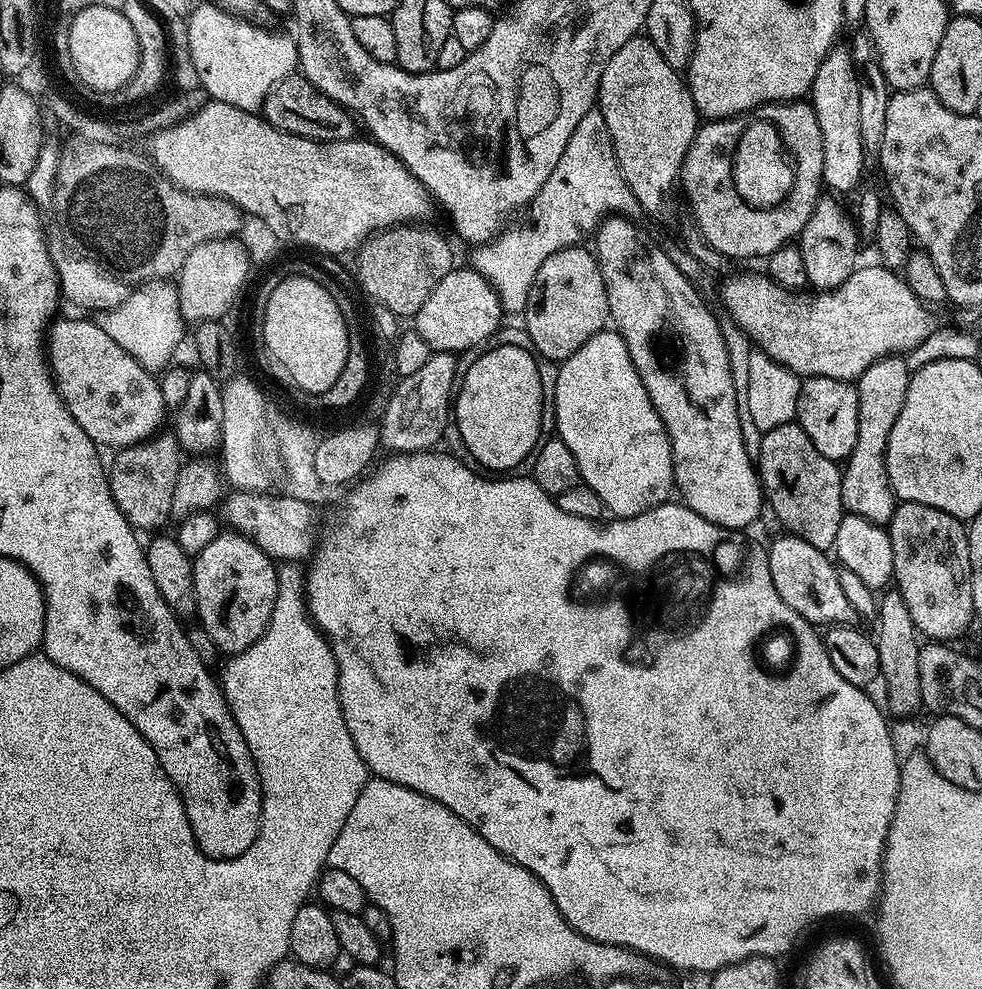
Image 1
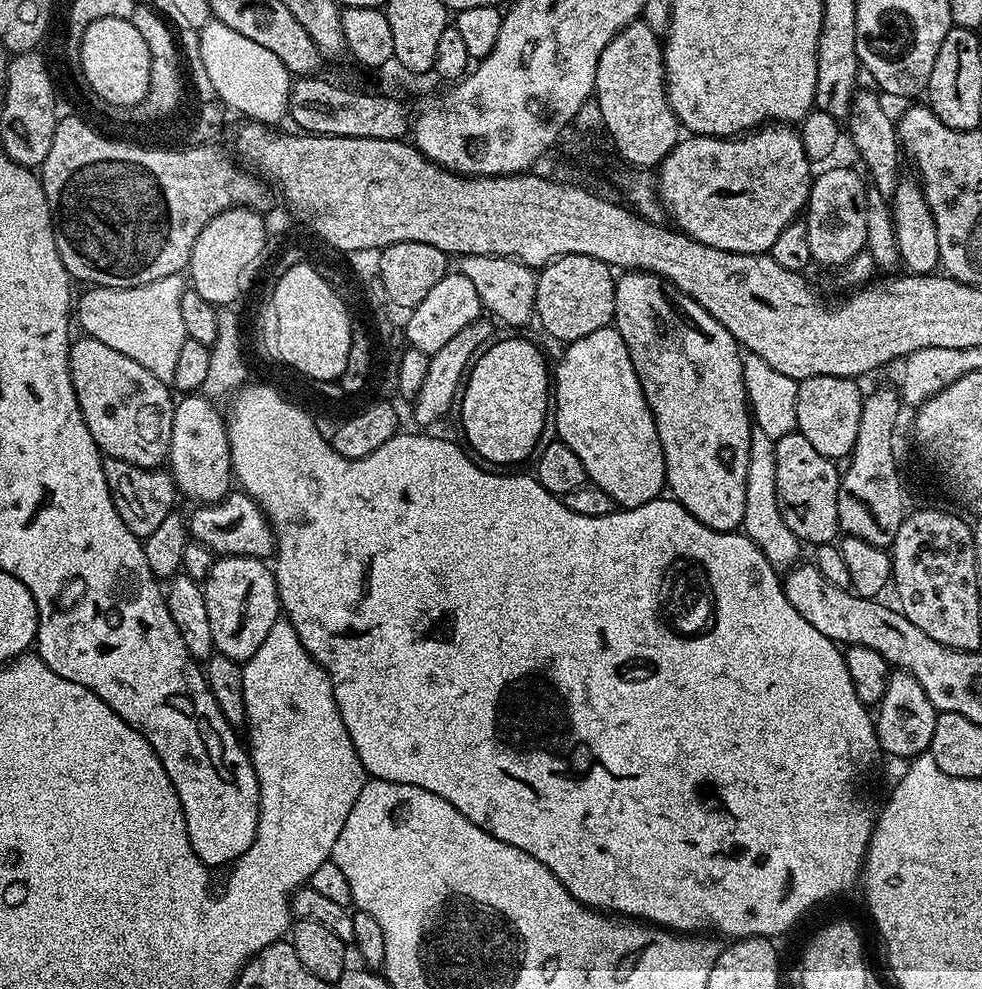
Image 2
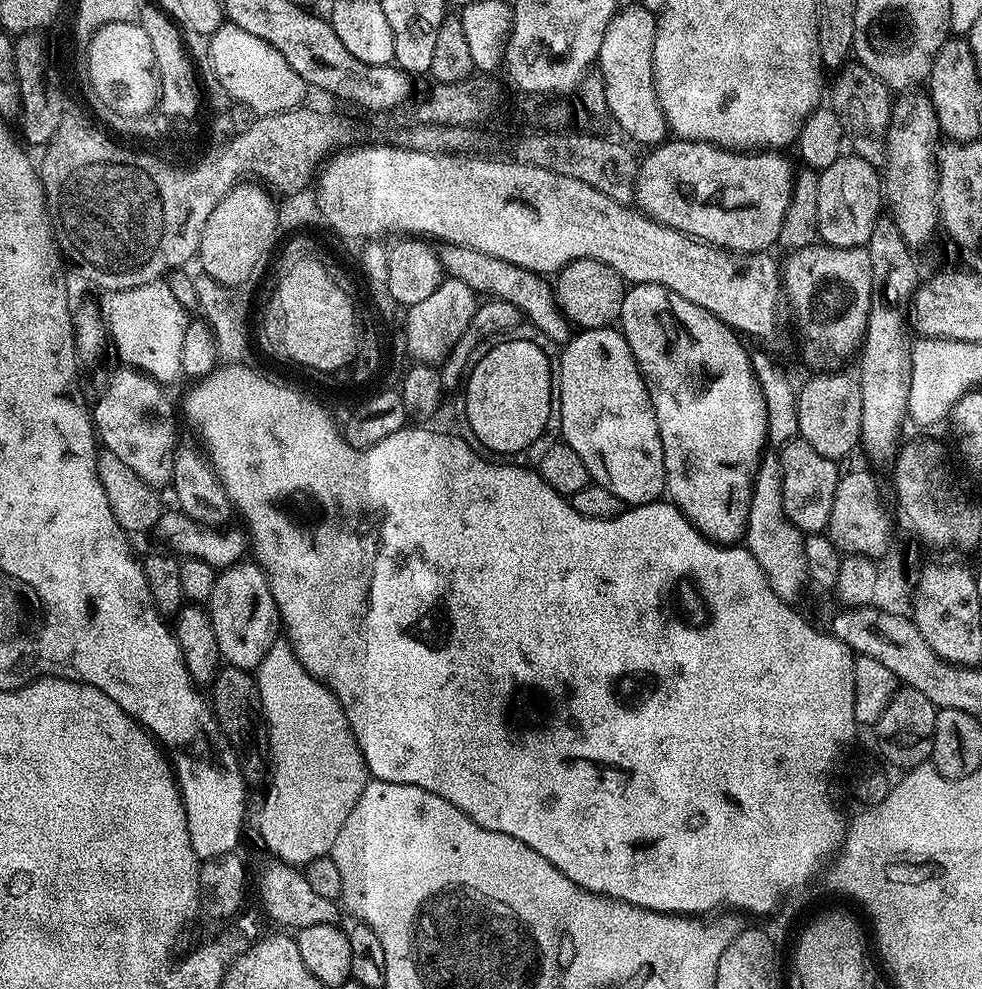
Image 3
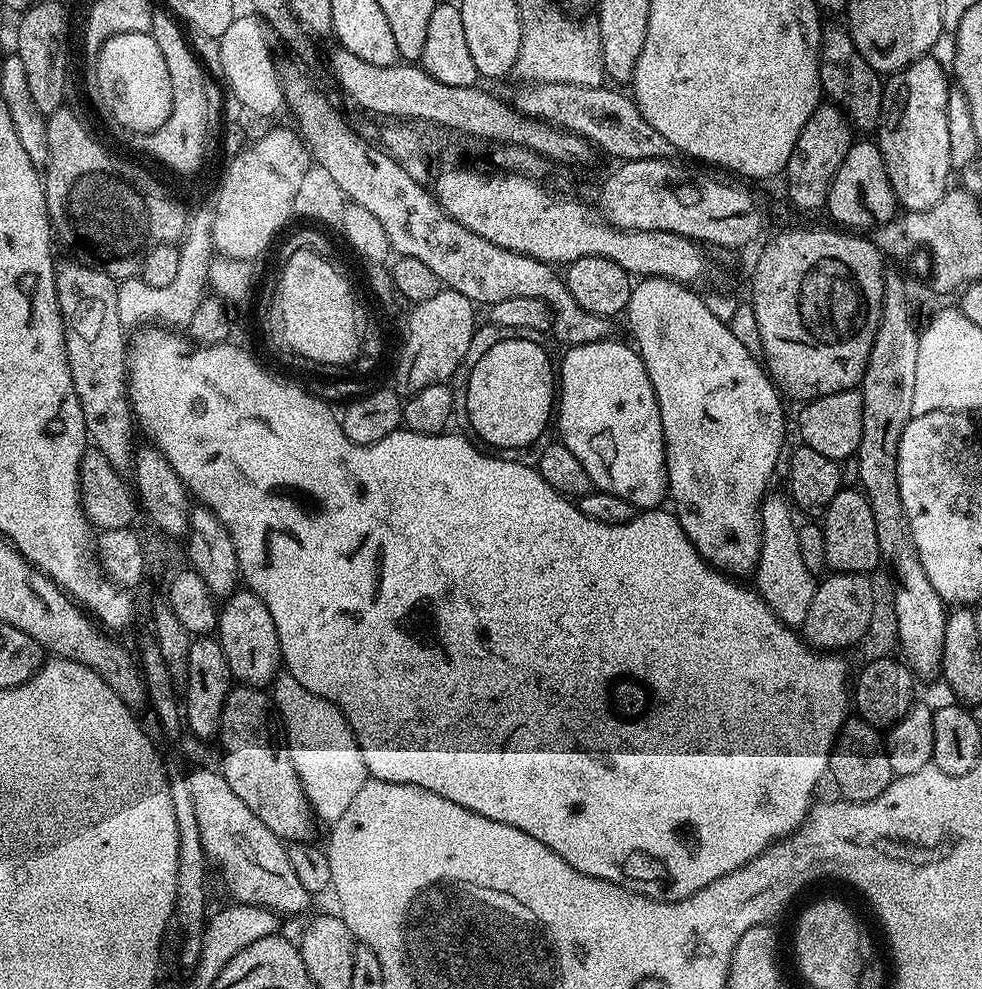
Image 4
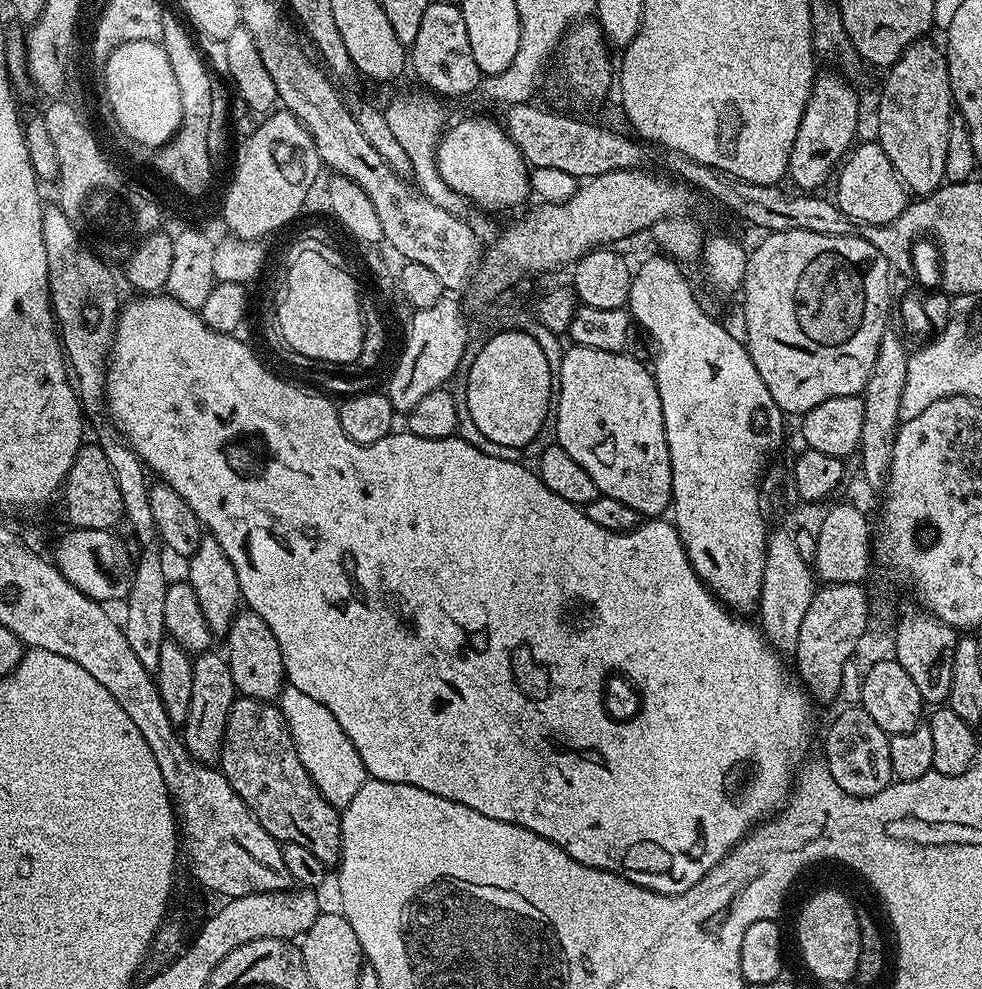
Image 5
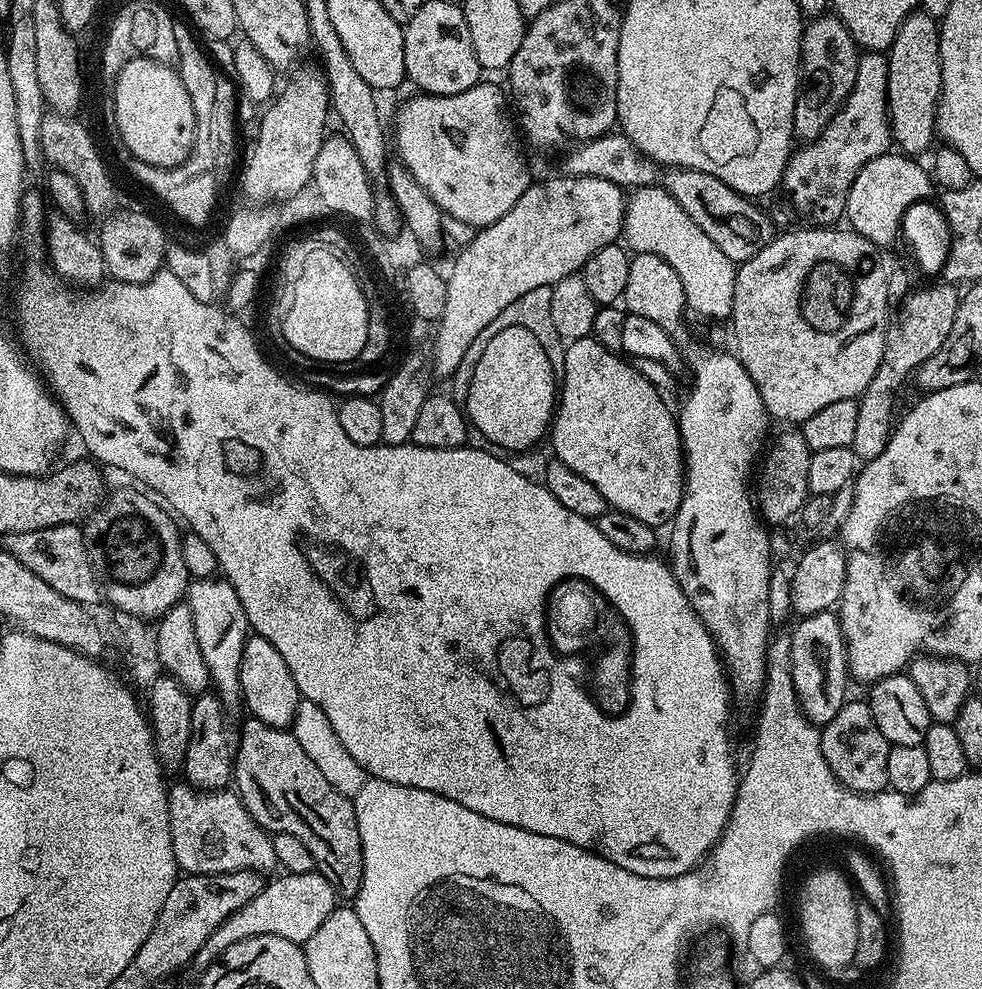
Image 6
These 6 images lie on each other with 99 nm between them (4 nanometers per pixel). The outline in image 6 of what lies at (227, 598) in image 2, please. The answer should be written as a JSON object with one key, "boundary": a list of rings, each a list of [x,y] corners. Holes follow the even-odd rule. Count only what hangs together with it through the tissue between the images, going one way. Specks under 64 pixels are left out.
{"boundary":[[[255,634],[249,635],[242,650],[240,694],[243,707],[248,707],[255,719],[272,728],[288,728],[296,717],[296,707],[302,699],[294,682],[294,674],[290,674],[290,666],[286,666],[282,654],[278,654],[266,638]]]}

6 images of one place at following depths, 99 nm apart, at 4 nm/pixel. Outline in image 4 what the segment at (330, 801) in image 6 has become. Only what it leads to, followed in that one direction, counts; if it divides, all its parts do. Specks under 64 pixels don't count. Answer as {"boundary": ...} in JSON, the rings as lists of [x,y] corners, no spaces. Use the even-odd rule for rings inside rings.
{"boundary":[[[236,686],[228,693],[226,702],[222,706],[222,718],[220,719],[220,731],[218,733],[218,741],[220,740],[220,748],[224,751],[224,765],[222,771],[226,782],[230,782],[230,790],[234,790],[234,794],[238,794],[238,798],[242,798],[242,802],[246,802],[246,806],[250,806],[250,810],[254,810],[254,814],[258,814],[258,818],[262,818],[262,822],[266,822],[266,826],[270,826],[270,830],[274,830],[274,834],[279,836],[285,842],[301,841],[308,832],[308,816],[310,820],[310,809],[308,800],[304,797],[304,791],[300,786],[300,779],[294,770],[294,762],[292,761],[292,753],[287,747],[275,748],[276,732],[281,731],[282,724],[278,719],[278,713],[274,707],[274,701],[267,691],[260,686]]]}

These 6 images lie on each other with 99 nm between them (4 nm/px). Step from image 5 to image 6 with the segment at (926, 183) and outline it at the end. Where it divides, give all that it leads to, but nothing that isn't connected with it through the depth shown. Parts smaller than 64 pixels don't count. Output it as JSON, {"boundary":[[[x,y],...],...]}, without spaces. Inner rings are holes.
{"boundary":[[[923,10],[910,13],[902,26],[898,26],[898,34],[886,55],[888,121],[892,124],[892,139],[901,153],[916,158],[921,155],[919,152],[927,153],[933,147],[932,136],[934,140],[937,135],[936,108],[940,105],[942,90],[940,26],[937,17]]]}

